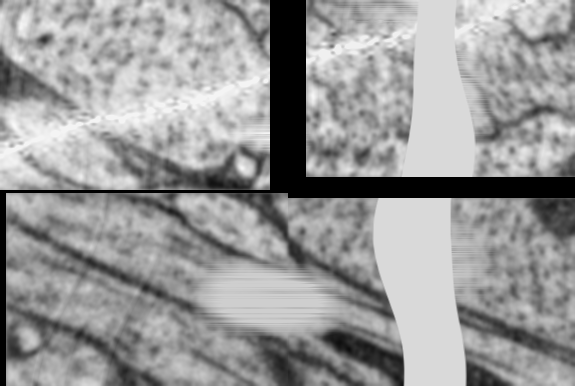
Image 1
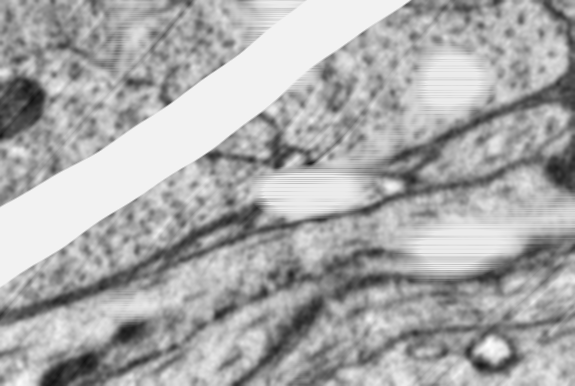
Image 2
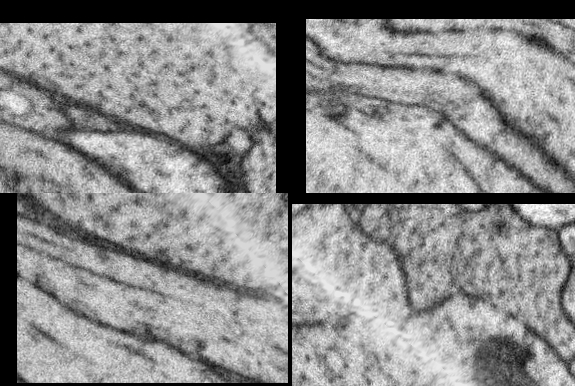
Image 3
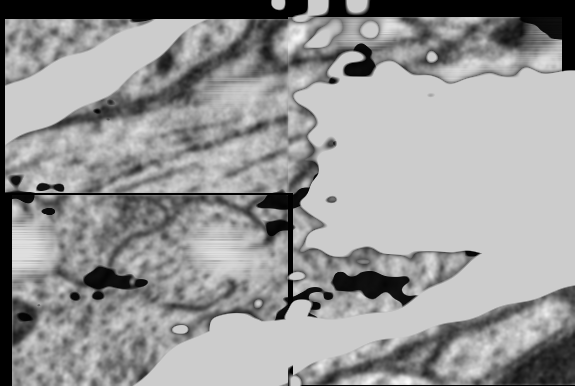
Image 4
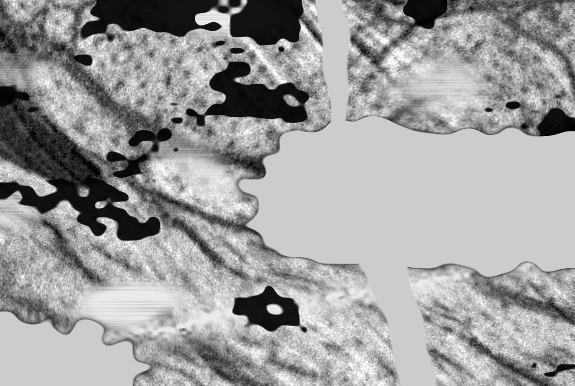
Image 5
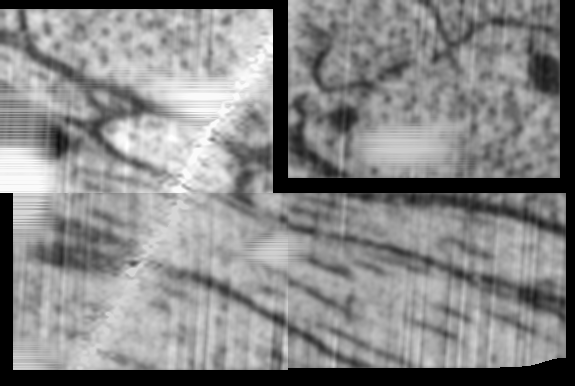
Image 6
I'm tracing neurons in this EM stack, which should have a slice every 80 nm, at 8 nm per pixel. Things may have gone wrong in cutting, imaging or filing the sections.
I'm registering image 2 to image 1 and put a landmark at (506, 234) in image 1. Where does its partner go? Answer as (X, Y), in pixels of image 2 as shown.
(54, 146)

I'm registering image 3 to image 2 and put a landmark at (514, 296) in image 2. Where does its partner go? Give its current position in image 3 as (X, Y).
(323, 62)

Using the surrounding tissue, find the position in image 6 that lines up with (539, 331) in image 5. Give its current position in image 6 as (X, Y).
(504, 240)

